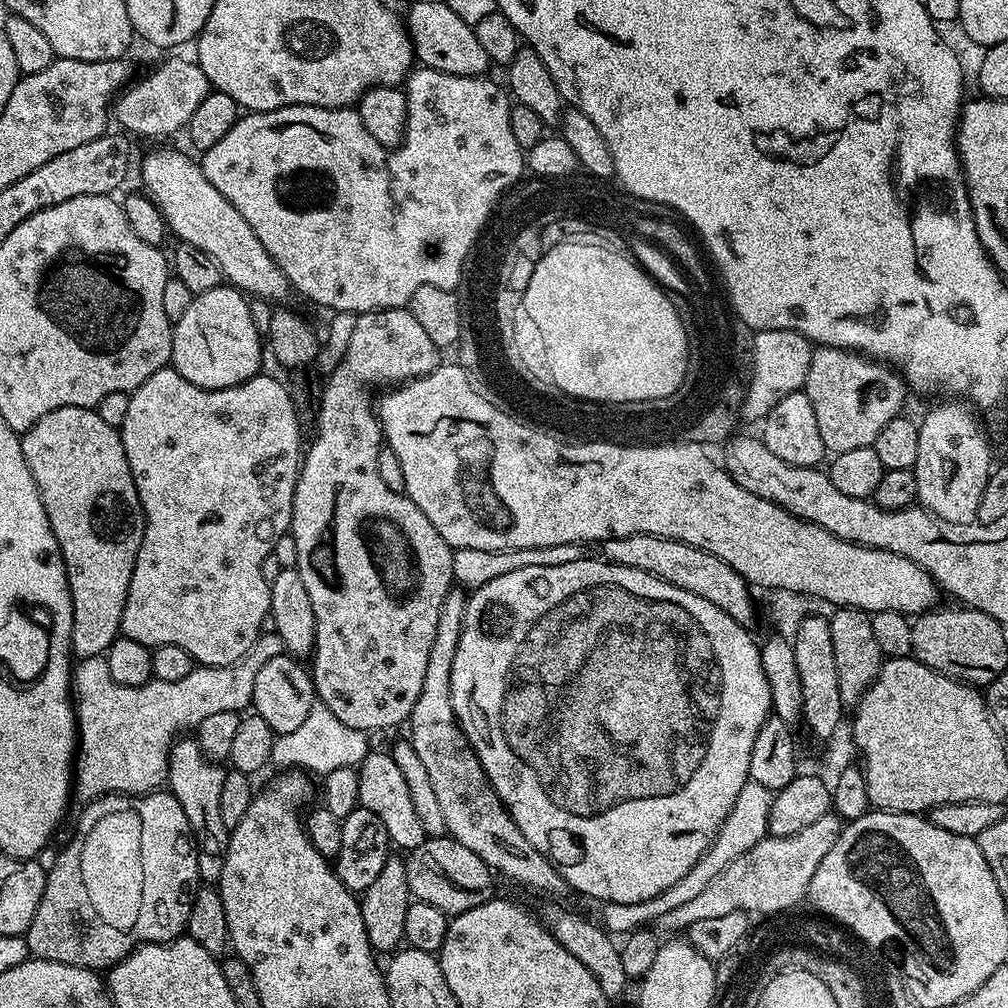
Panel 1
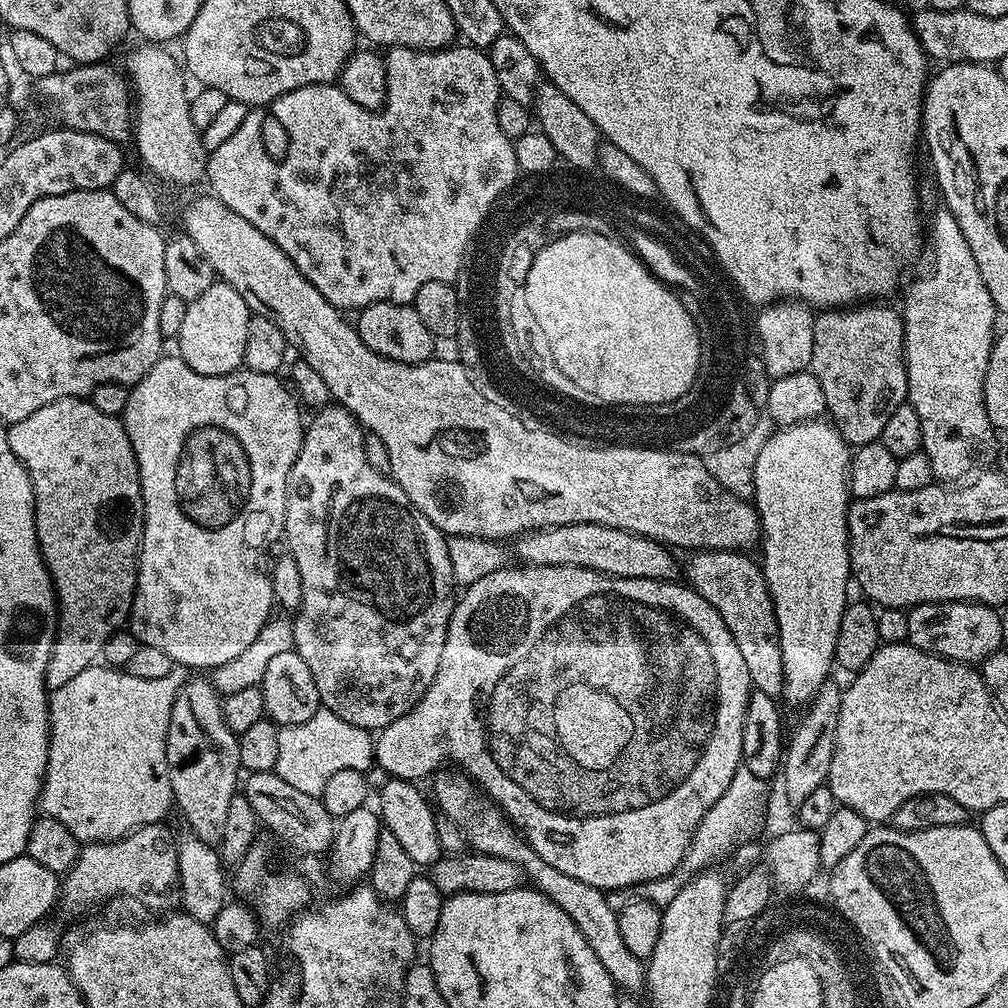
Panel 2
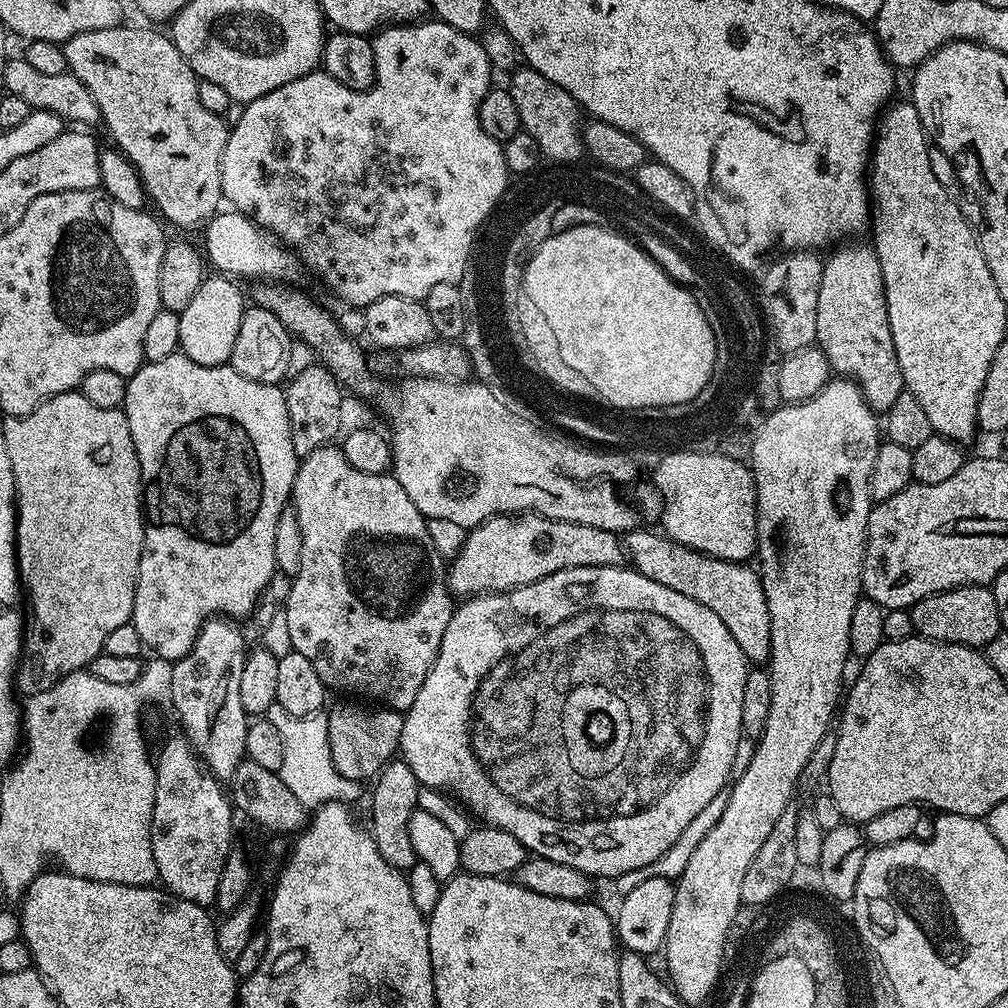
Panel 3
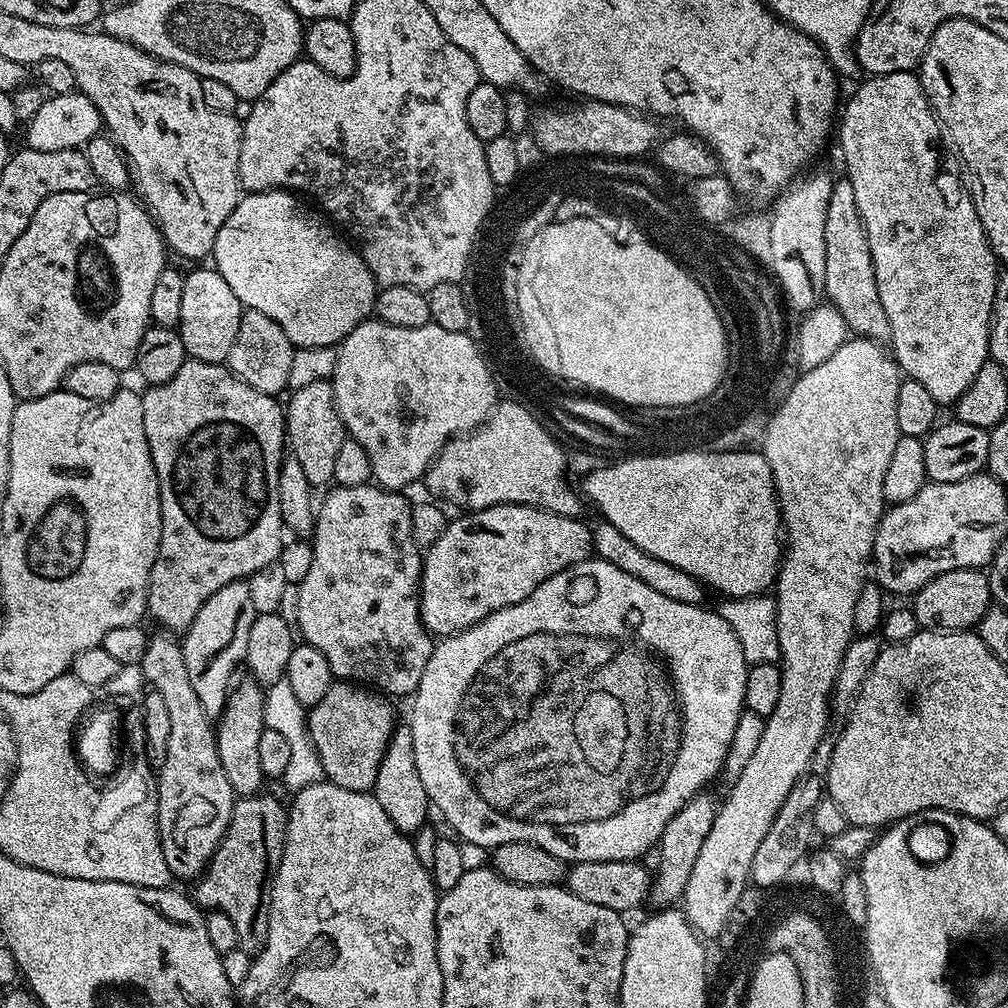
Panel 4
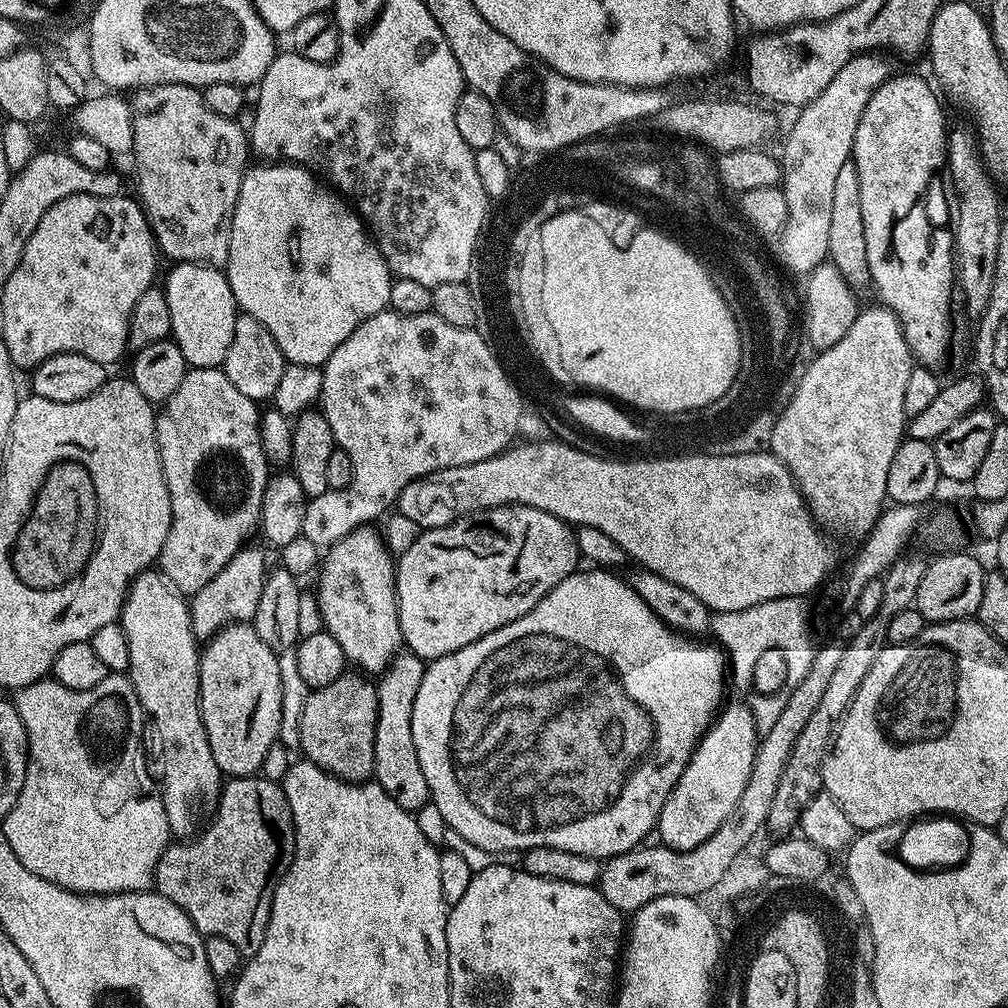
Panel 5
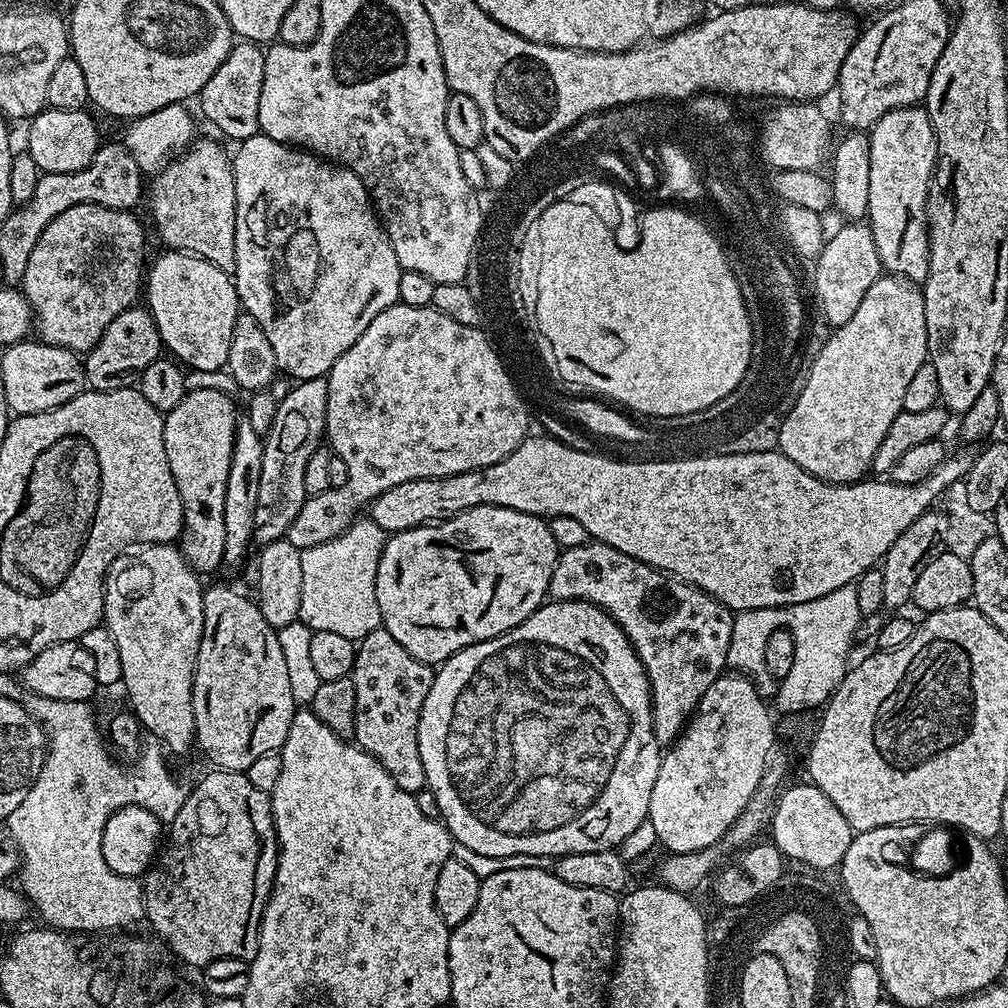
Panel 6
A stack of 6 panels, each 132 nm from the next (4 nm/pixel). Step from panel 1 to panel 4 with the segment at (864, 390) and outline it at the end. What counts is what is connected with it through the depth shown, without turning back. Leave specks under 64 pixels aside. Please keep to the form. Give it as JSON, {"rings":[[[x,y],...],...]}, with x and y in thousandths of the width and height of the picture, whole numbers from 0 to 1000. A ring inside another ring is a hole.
{"rings":[[[840,177],[830,178],[823,188],[823,196],[819,200],[817,231],[819,232],[819,280],[816,293],[820,301],[831,308],[831,312],[839,319],[842,330],[853,335],[880,334],[883,319],[879,315],[879,308],[875,308],[875,296],[871,296],[871,280],[867,276],[863,240],[859,236],[851,200],[847,196],[847,185],[843,185]]]}

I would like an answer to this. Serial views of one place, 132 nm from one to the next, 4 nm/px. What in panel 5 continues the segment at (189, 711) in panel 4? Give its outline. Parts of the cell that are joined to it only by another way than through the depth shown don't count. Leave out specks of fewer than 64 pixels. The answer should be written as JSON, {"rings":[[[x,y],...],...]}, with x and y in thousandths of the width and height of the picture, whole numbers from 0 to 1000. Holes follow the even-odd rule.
{"rings":[[[148,565],[138,567],[131,574],[130,581],[127,582],[127,592],[123,594],[123,603],[119,607],[118,619],[122,621],[125,629],[125,641],[129,643],[129,661],[126,665],[126,672],[130,675],[135,690],[139,698],[148,711],[155,713],[155,726],[159,729],[159,738],[163,741],[163,778],[161,774],[161,789],[163,791],[163,803],[167,818],[171,824],[171,829],[175,831],[189,831],[201,822],[204,814],[213,806],[216,796],[218,795],[218,784],[220,781],[220,767],[216,756],[212,756],[212,748],[208,748],[208,736],[204,732],[204,720],[200,716],[198,707],[198,649],[199,644],[196,642],[194,630],[190,627],[190,605],[188,596],[180,588],[172,583],[171,579],[163,572],[163,568],[158,565]]]}

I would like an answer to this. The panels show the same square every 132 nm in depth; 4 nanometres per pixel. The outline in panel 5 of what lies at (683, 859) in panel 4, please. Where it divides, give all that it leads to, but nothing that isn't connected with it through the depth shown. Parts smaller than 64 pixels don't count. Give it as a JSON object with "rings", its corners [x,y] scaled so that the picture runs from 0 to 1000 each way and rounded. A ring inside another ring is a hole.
{"rings":[[[719,697],[694,731],[683,759],[677,764],[677,772],[673,772],[665,792],[661,792],[657,800],[653,829],[655,825],[659,832],[656,834],[662,840],[680,845],[700,835],[700,831],[716,819],[740,784],[751,737],[752,727],[745,701],[741,697]]]}

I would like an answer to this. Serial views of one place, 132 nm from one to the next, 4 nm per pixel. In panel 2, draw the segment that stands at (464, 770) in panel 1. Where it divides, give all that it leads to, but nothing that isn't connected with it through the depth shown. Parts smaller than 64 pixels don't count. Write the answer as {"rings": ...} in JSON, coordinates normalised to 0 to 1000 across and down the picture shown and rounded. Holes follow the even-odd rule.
{"rings":[[[438,764],[428,771],[429,790],[436,809],[446,812],[454,823],[458,823],[463,840],[490,851],[502,851],[502,855],[510,855],[523,876],[531,881],[550,899],[558,899],[573,923],[577,923],[577,931],[585,935],[585,942],[589,942],[593,954],[601,958],[601,966],[605,966],[612,981],[619,986],[635,986],[641,980],[640,953],[629,950],[629,945],[621,939],[617,926],[613,923],[613,906],[605,903],[603,885],[598,881],[585,879],[585,875],[573,875],[573,871],[565,871],[565,867],[558,867],[546,855],[542,855],[524,838],[524,834],[514,824],[504,809],[489,796],[487,790],[465,770],[455,764]]]}

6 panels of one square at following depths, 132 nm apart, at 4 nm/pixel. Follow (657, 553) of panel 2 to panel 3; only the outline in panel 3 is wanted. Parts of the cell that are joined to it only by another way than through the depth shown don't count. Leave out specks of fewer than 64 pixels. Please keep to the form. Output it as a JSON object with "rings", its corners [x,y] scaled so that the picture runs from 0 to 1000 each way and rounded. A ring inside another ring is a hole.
{"rings":[[[530,507],[505,508],[488,512],[461,531],[458,546],[442,563],[444,586],[452,593],[505,587],[559,563],[610,563],[620,556],[616,533],[605,526],[547,516]]]}

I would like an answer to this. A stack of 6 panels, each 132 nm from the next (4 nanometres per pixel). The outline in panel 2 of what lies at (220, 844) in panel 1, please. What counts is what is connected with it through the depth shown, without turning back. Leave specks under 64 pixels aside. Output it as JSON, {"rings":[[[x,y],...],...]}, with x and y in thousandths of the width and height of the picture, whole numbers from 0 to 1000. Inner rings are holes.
{"rings":[[[188,673],[177,685],[177,692],[173,692],[173,704],[169,704],[169,720],[165,728],[165,760],[169,764],[169,780],[171,781],[171,793],[174,801],[179,802],[179,806],[183,809],[183,813],[188,817],[189,826],[200,835],[214,839],[217,838],[220,831],[220,819],[224,819],[224,803],[228,800],[228,792],[232,792],[236,788],[236,779],[240,774],[240,763],[238,761],[238,753],[236,752],[236,740],[238,739],[235,727],[228,724],[228,720],[224,720],[224,712],[222,711],[222,700],[220,691],[215,687],[214,682],[210,679],[209,674],[194,675]]]}

